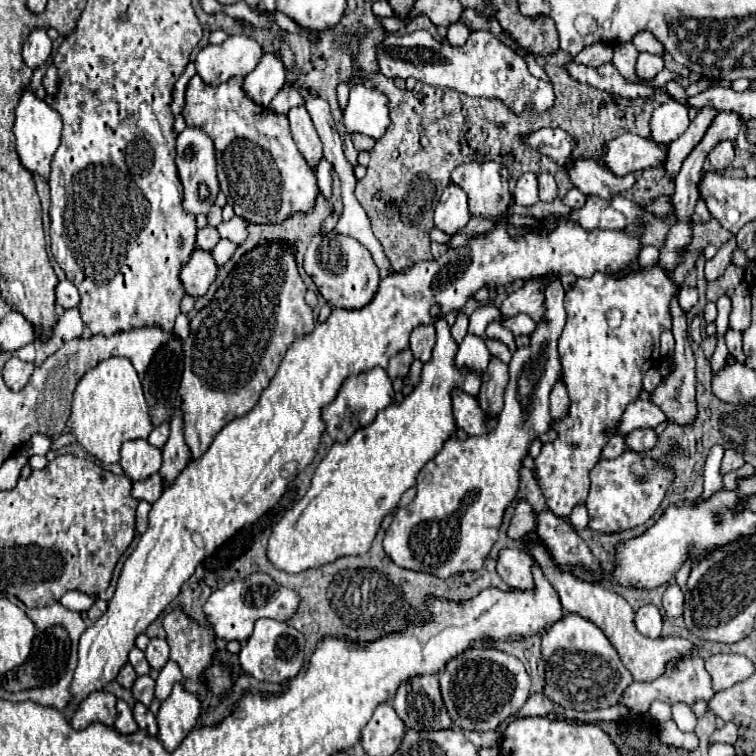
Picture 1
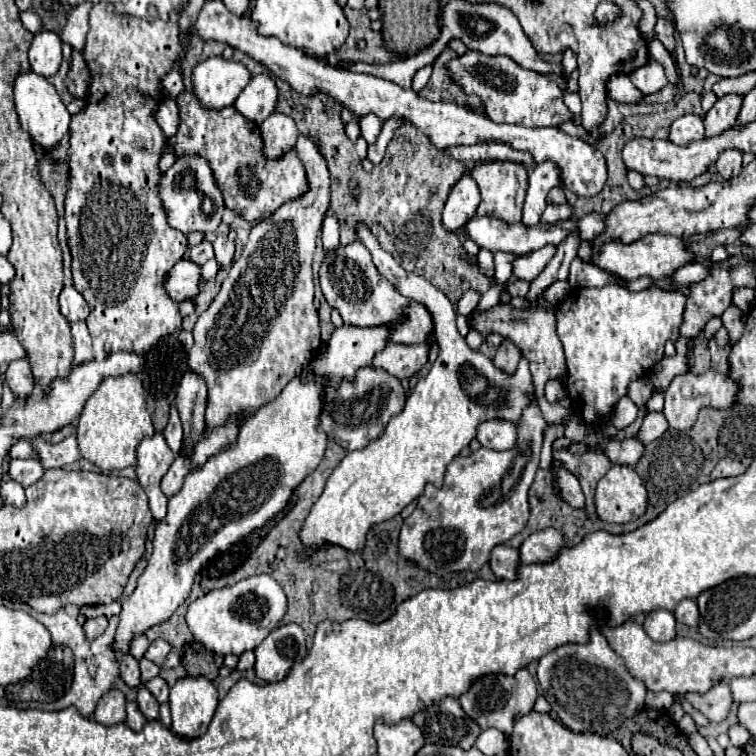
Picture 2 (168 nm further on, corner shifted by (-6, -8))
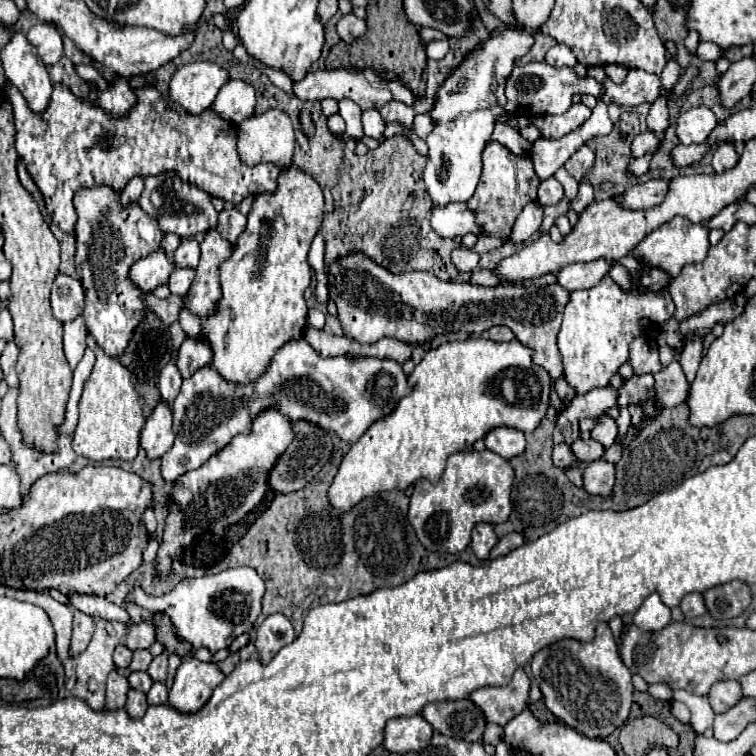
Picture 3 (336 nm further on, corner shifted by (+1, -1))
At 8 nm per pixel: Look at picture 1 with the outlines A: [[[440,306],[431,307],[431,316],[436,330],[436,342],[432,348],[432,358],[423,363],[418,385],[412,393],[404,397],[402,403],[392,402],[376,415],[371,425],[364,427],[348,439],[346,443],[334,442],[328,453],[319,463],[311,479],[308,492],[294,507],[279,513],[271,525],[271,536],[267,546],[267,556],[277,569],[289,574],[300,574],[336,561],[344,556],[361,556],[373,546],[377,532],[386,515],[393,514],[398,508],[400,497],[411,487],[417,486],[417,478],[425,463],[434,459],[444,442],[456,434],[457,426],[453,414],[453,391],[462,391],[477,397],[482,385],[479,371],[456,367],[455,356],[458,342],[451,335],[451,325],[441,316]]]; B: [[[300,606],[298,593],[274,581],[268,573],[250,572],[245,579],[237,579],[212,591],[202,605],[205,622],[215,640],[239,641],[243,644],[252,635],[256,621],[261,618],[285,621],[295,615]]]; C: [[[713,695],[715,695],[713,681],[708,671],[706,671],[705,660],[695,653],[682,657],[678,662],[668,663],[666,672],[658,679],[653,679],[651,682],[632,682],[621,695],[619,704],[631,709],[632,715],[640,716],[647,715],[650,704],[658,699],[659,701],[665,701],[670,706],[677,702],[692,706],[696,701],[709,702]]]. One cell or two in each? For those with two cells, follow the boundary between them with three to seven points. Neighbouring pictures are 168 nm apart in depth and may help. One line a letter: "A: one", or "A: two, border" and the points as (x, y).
A: one
B: one
C: one

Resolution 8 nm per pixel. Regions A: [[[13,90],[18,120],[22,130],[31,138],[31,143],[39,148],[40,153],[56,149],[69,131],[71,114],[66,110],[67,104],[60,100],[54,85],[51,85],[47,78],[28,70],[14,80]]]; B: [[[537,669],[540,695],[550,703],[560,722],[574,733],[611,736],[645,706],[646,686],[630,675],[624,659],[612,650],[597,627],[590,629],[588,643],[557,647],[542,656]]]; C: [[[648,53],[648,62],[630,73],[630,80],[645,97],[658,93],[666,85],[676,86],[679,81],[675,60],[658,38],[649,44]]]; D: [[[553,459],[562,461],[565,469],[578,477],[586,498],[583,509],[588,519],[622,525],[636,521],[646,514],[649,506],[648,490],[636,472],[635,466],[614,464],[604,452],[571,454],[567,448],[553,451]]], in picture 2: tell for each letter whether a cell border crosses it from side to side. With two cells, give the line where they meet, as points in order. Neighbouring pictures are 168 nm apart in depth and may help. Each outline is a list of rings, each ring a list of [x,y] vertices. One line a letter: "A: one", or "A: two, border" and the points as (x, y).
A: one
B: one
C: two, border (649, 58), (653, 58), (663, 68), (669, 83)
D: two, border (615, 464), (597, 481), (594, 488), (593, 500), (598, 518)

